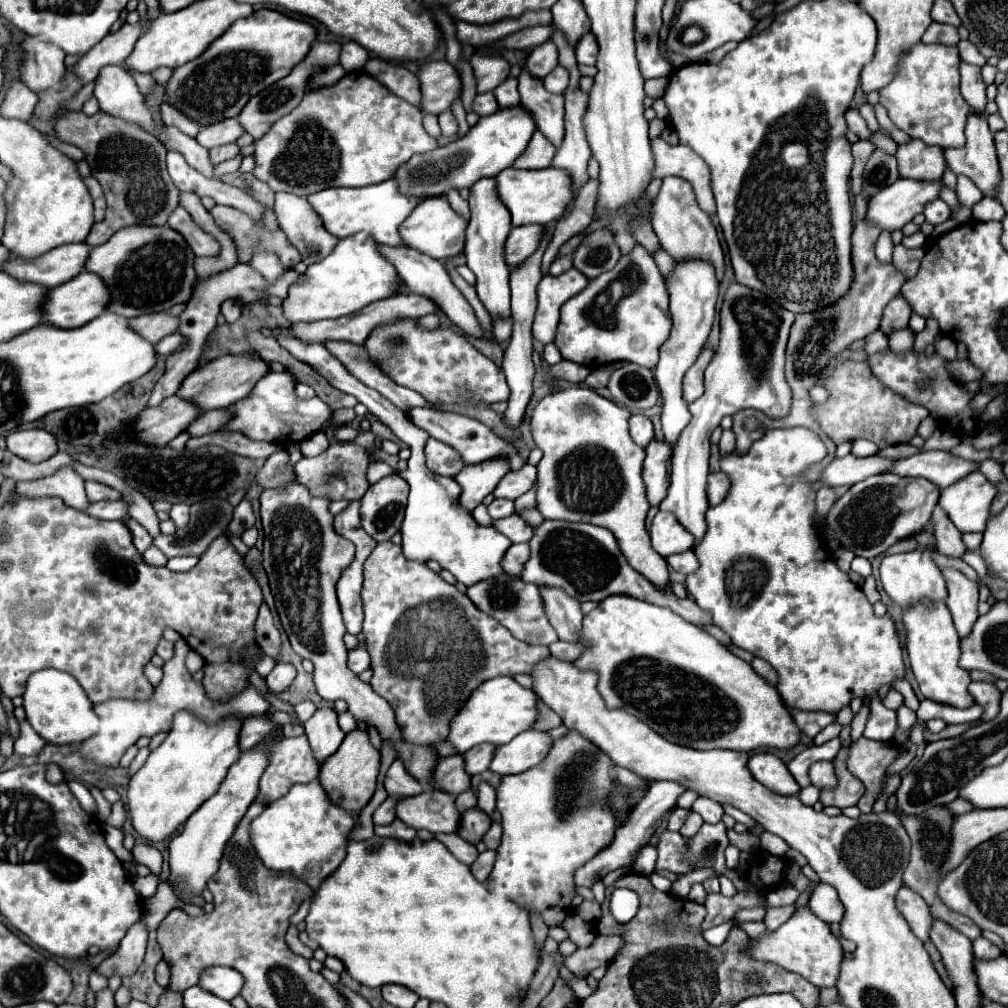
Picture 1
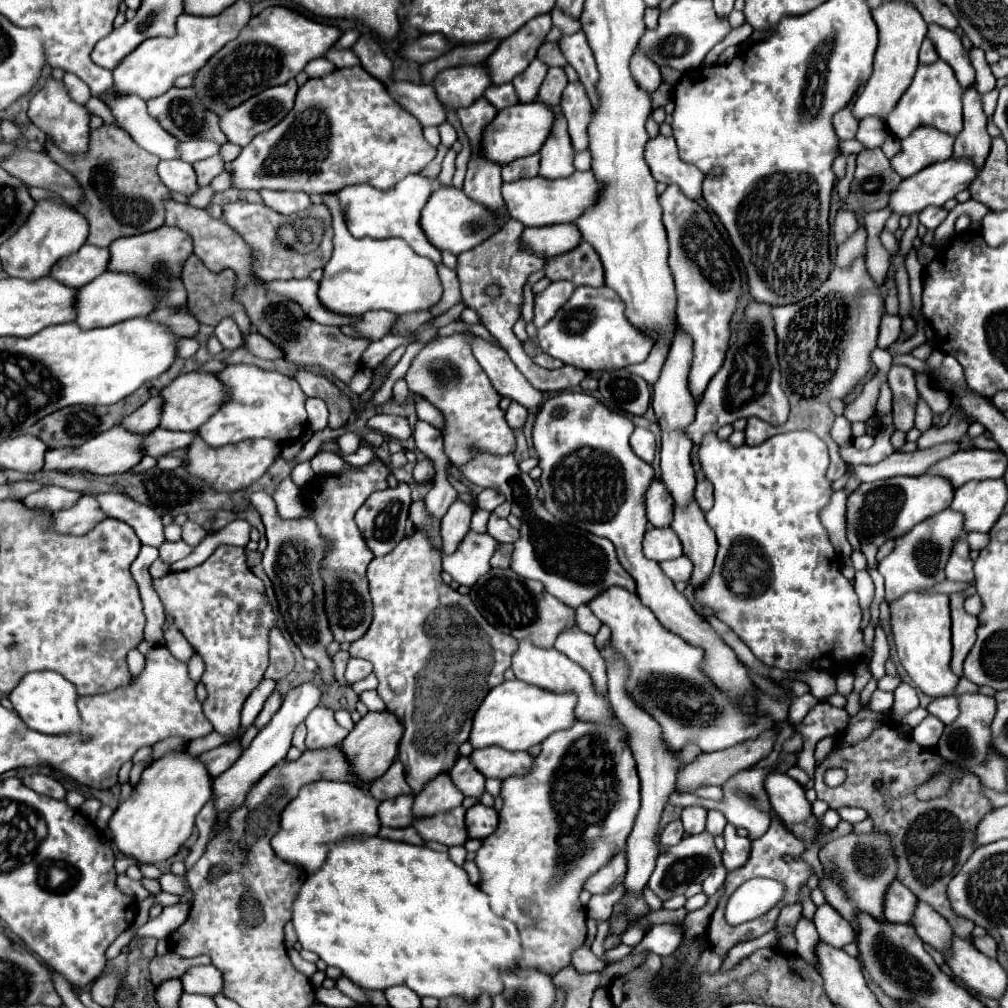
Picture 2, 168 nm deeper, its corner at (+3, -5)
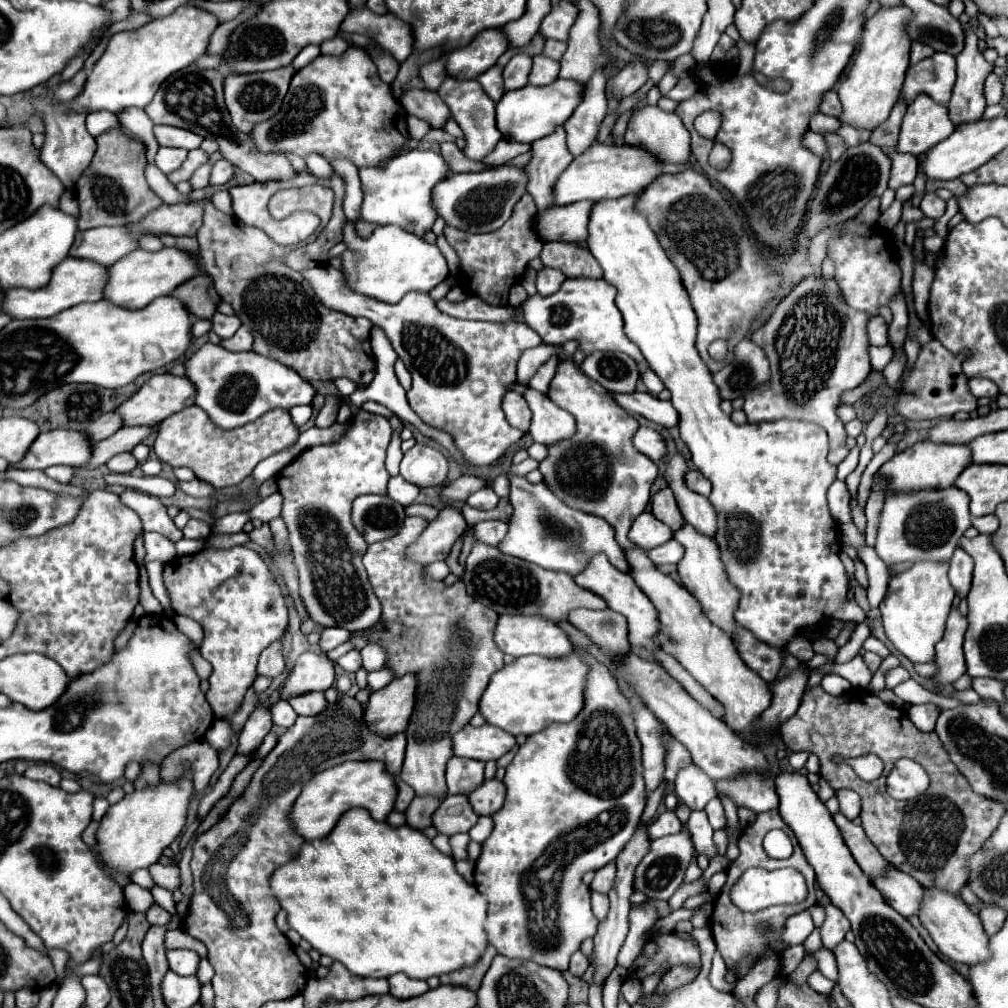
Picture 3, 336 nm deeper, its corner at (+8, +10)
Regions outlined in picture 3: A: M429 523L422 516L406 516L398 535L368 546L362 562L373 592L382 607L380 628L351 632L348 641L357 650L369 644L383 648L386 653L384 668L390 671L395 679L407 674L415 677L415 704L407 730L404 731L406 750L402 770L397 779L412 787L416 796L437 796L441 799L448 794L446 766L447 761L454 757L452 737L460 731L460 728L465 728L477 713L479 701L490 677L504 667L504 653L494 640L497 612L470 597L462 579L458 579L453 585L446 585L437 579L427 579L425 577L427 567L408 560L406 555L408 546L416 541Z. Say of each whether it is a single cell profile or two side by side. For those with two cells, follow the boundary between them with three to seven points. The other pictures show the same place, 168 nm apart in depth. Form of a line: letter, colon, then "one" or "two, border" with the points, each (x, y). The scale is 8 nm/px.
A: one

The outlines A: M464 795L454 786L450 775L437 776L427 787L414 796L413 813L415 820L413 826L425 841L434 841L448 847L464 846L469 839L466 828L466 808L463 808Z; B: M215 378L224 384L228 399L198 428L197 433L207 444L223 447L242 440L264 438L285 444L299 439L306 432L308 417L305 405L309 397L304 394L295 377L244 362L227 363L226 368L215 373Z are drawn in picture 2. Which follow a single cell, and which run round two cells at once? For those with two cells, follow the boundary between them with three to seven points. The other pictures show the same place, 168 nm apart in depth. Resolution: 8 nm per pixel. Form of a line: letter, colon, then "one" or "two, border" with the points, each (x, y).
A: two, border (461, 806), (457, 805), (448, 811), (415, 819)
B: one

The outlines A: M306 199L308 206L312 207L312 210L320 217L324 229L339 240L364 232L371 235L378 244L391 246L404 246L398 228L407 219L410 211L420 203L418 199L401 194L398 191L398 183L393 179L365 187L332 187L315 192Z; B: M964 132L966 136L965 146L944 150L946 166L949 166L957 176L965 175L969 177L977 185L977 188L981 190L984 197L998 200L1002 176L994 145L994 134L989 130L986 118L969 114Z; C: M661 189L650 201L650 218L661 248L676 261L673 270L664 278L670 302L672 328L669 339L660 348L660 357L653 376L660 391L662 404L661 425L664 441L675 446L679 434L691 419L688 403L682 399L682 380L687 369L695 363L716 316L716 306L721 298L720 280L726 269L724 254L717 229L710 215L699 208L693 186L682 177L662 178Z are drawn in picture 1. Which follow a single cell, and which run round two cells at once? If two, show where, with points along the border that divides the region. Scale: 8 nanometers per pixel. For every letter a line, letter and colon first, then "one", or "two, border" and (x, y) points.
A: one
B: one
C: two, border (676, 261), (682, 257), (698, 256), (705, 258), (714, 267), (719, 281)

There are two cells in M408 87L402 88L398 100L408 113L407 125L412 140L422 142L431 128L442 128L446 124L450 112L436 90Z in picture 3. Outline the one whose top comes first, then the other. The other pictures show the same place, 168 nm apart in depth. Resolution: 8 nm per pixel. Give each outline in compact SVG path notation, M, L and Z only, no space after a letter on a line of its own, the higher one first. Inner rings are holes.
M406 85L402 88L401 96L398 98L408 115L428 121L432 128L442 128L449 119L450 112L436 90L408 87Z
M408 115L407 125L409 132L411 133L412 140L417 140L418 142L422 142L425 135L427 135L429 130L432 128L431 124L428 124L428 121L419 119L413 115Z

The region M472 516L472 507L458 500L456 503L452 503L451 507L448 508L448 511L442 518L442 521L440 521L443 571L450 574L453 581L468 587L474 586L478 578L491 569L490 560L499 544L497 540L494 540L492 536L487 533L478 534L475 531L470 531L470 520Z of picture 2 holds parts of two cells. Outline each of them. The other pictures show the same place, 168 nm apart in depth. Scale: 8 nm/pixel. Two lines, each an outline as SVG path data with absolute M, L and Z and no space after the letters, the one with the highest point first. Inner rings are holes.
M458 500L452 503L445 516L440 521L441 552L451 555L463 543L464 537L470 531L470 520L473 509L467 503Z
M468 531L456 552L442 556L443 571L450 574L458 584L472 587L480 576L491 569L490 560L498 544L487 533Z

